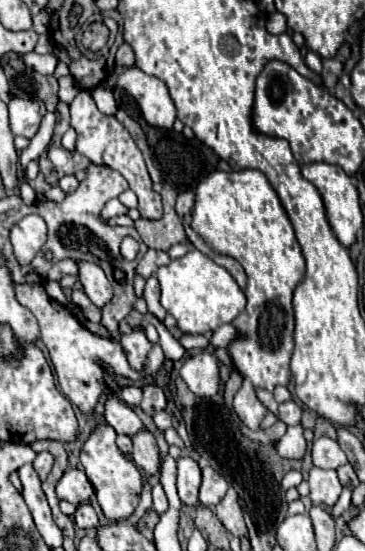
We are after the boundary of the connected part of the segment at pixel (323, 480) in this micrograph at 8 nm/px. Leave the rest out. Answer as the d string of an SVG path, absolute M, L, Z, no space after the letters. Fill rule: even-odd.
M312 468L310 470L310 498L314 504L326 504L334 506L336 500L340 498L342 484L338 482L336 470L322 470L322 468Z

